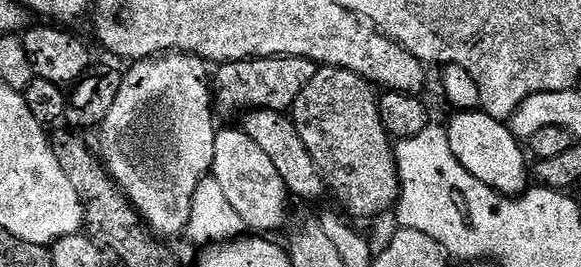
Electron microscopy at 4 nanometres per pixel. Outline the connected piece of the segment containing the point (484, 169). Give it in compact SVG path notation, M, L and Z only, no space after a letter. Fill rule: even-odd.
M451 64L444 67L440 73L441 90L445 93L446 100L457 110L469 110L466 114L455 115L450 122L447 122L449 143L451 152L455 152L455 160L459 160L459 164L467 168L467 172L471 172L475 180L487 184L501 194L516 196L522 193L527 186L525 181L531 178L530 167L529 170L525 167L527 154L522 143L514 136L506 123L495 120L478 109L481 104L479 84L475 84L467 68L459 64Z

